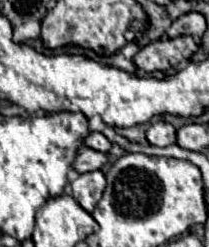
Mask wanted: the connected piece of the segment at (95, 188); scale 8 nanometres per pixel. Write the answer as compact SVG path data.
M101 170L79 174L71 184L71 196L87 210L93 212L95 204L99 202L103 190L105 190L105 176Z

